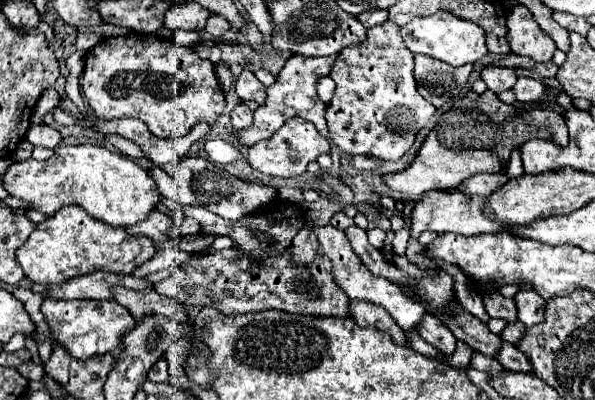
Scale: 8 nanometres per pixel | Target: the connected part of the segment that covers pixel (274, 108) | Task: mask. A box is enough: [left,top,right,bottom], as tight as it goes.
[231,54,337,146]

